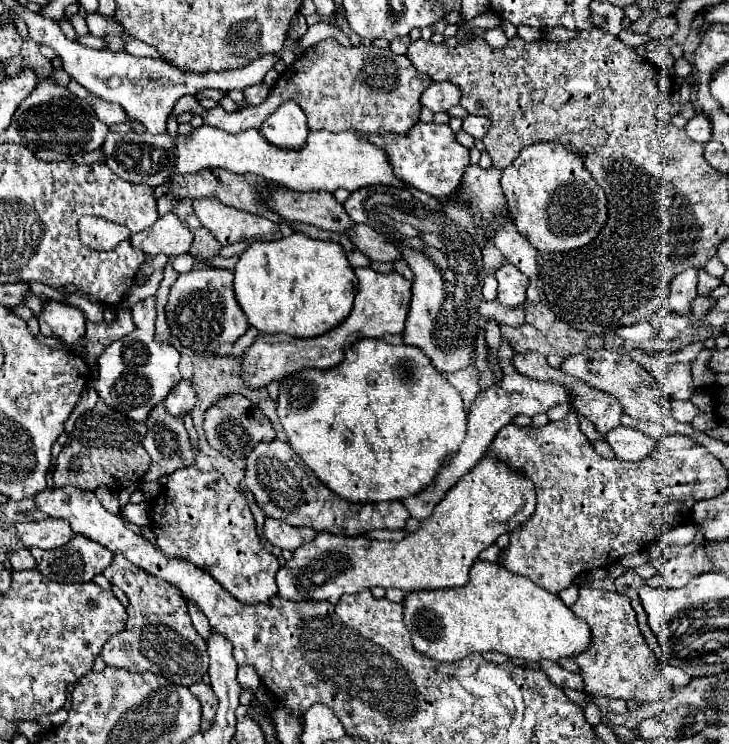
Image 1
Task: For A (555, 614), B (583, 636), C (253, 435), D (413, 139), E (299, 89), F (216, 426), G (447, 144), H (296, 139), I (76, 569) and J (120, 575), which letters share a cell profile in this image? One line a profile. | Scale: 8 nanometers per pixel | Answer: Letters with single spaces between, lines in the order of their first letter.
A B
C F
D G
E
H
I
J

